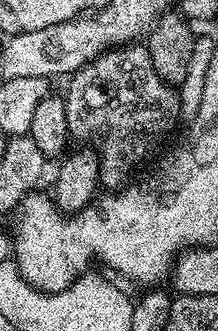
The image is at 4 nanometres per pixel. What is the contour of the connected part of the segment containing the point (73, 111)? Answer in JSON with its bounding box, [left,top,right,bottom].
[64,45,182,189]

